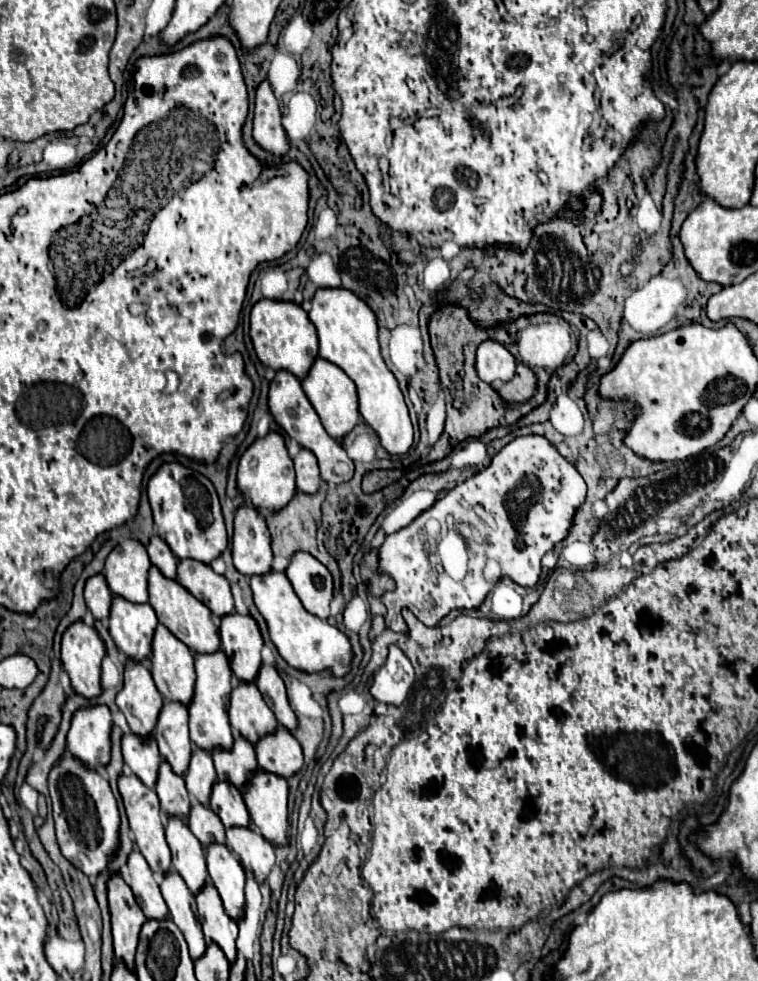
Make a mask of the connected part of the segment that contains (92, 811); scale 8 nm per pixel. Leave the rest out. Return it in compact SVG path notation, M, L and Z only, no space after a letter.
M66 753L50 771L48 783L62 855L88 877L98 877L120 849L120 813L108 781L104 781L98 771L84 767L78 759Z

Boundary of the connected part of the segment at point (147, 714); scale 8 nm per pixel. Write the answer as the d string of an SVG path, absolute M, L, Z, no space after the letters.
M128 661L124 671L124 687L116 695L116 705L124 713L134 735L146 737L154 731L160 709L164 705L150 671L136 661Z

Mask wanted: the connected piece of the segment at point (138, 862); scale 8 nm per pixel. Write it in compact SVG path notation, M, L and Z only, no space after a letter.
M132 851L126 865L128 865L128 877L124 877L124 881L132 889L144 915L150 919L168 919L168 905L164 903L160 887L146 859L142 859L138 851Z

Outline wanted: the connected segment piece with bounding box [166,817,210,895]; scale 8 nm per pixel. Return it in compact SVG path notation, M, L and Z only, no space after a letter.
M168 817L166 841L172 851L172 869L184 879L190 893L198 895L198 891L202 891L202 887L210 881L202 845L178 817Z

